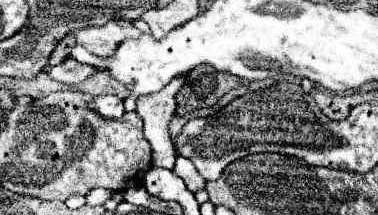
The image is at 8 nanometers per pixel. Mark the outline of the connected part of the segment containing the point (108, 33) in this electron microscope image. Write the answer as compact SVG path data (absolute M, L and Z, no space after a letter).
M115 19L101 27L87 27L81 31L75 31L73 37L79 45L89 49L97 57L113 57L117 51L117 45L129 37L139 37L141 31L131 25L131 21Z

